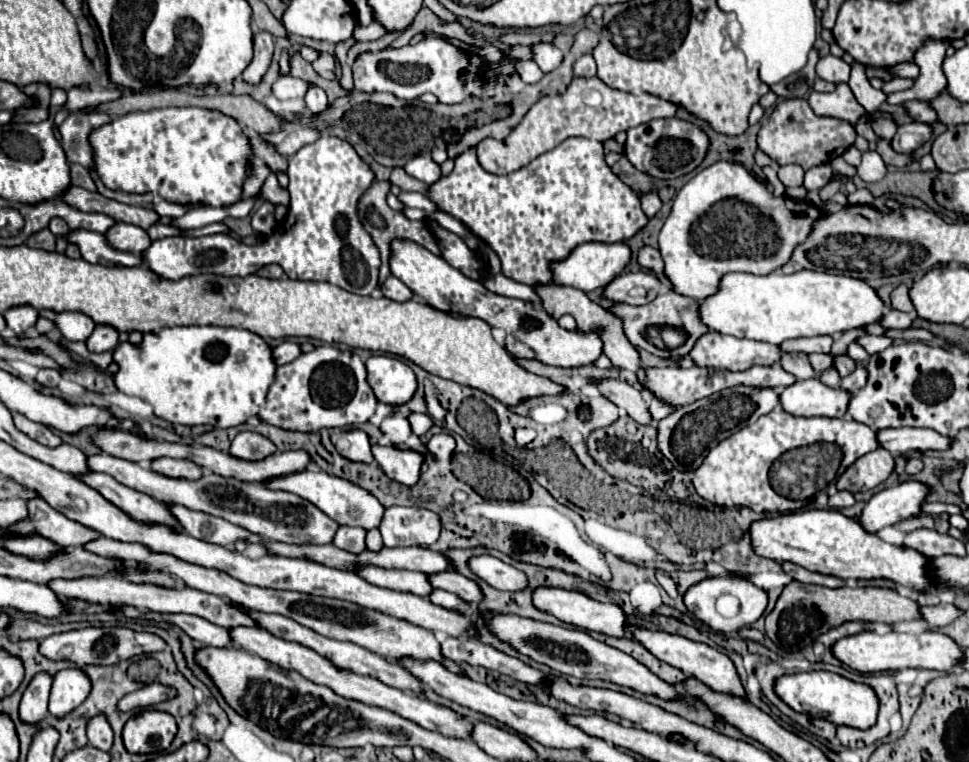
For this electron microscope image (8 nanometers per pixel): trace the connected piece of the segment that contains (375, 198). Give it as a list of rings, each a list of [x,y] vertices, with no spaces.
[[[374,180],[374,184],[370,186],[370,192],[366,192],[366,196],[362,198],[362,204],[358,204],[358,212],[362,216],[362,224],[366,228],[366,232],[372,236],[374,244],[378,246],[380,250],[380,256],[382,256],[382,266],[380,266],[380,272],[382,270],[388,270],[390,272],[390,256],[392,256],[392,242],[394,240],[412,240],[420,246],[424,246],[426,250],[430,250],[432,254],[436,256],[442,256],[440,254],[440,248],[438,248],[438,242],[428,226],[428,222],[422,222],[422,220],[408,220],[404,214],[398,214],[394,212],[386,198],[390,194],[390,182],[380,182],[380,180]]]

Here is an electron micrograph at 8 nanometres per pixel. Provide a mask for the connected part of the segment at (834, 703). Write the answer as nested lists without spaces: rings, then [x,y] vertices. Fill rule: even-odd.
[[[826,670],[798,672],[798,674],[782,676],[782,680],[778,680],[774,690],[792,710],[804,712],[812,718],[824,718],[836,726],[842,724],[842,726],[852,726],[852,728],[860,728],[860,730],[866,730],[876,724],[880,700],[874,694],[874,690],[866,684],[852,682],[840,674],[826,672]]]

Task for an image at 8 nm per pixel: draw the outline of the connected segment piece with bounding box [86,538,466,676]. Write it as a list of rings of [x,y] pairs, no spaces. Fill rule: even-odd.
[[[102,538],[102,540],[94,540],[94,544],[86,544],[86,548],[94,554],[100,556],[108,556],[108,558],[124,558],[128,562],[144,562],[150,568],[162,568],[178,578],[182,578],[186,582],[186,586],[190,588],[198,588],[202,592],[210,592],[216,596],[226,596],[236,604],[242,604],[250,610],[256,612],[266,612],[266,614],[280,614],[286,618],[292,618],[294,622],[312,628],[314,632],[322,634],[322,636],[330,636],[336,640],[348,640],[354,642],[358,646],[368,648],[370,652],[376,652],[388,660],[402,660],[402,658],[412,658],[412,660],[420,660],[420,662],[428,662],[434,660],[438,664],[442,664],[446,670],[458,674],[458,676],[466,676],[464,670],[460,668],[460,664],[456,664],[454,660],[442,656],[442,648],[440,642],[436,640],[436,636],[426,630],[426,628],[418,628],[410,622],[392,618],[388,614],[376,612],[376,610],[368,610],[362,608],[358,604],[346,602],[346,600],[336,600],[336,598],[326,598],[326,596],[310,596],[304,592],[290,592],[290,590],[274,590],[274,588],[260,588],[260,586],[250,586],[250,584],[242,584],[240,580],[234,580],[230,574],[220,572],[220,570],[210,570],[210,568],[202,568],[196,564],[182,564],[182,560],[174,560],[174,556],[154,556],[152,552],[146,552],[146,548],[142,548],[142,544],[118,544],[118,540],[110,540],[110,538]]]

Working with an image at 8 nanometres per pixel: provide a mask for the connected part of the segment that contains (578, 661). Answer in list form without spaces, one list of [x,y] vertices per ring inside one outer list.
[[[512,614],[494,616],[490,620],[490,628],[500,640],[510,642],[518,652],[530,656],[536,662],[548,664],[550,668],[554,668],[562,674],[570,674],[570,676],[576,676],[576,678],[608,680],[608,682],[632,688],[636,692],[642,692],[642,694],[656,694],[664,700],[672,700],[674,696],[678,696],[676,688],[670,688],[670,684],[666,684],[664,680],[654,676],[636,658],[632,658],[626,652],[622,652],[618,648],[612,648],[604,642],[594,640],[592,636],[588,636],[582,630],[568,630],[568,628],[562,628],[562,626],[536,622],[536,620],[520,618],[520,616],[512,616]]]

